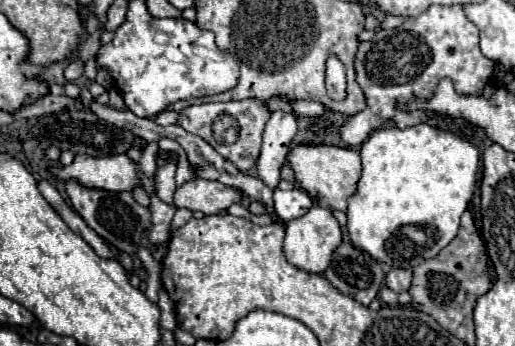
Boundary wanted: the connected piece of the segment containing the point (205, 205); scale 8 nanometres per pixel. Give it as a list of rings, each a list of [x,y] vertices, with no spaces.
[[[195,178],[191,182],[185,182],[181,188],[177,188],[175,206],[201,210],[203,214],[219,214],[227,210],[231,204],[239,204],[241,198],[243,194],[237,188],[225,186],[221,182]]]

